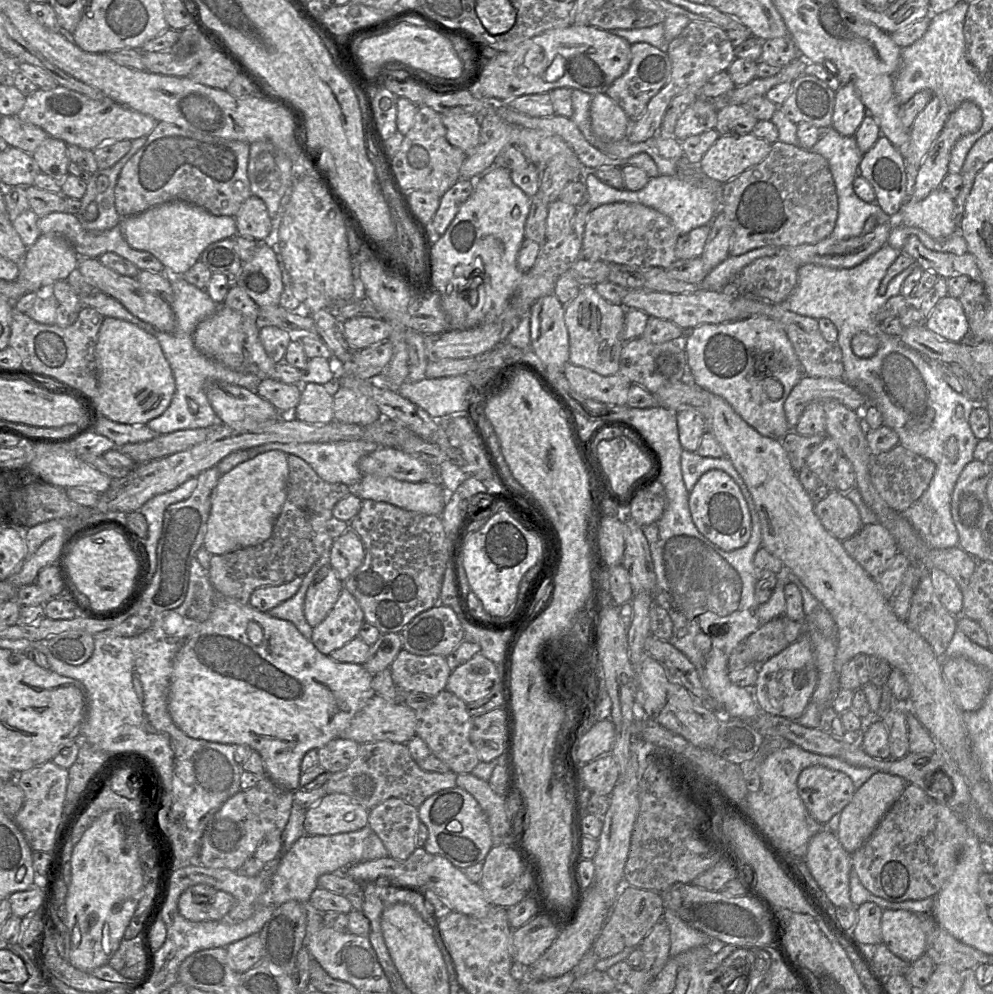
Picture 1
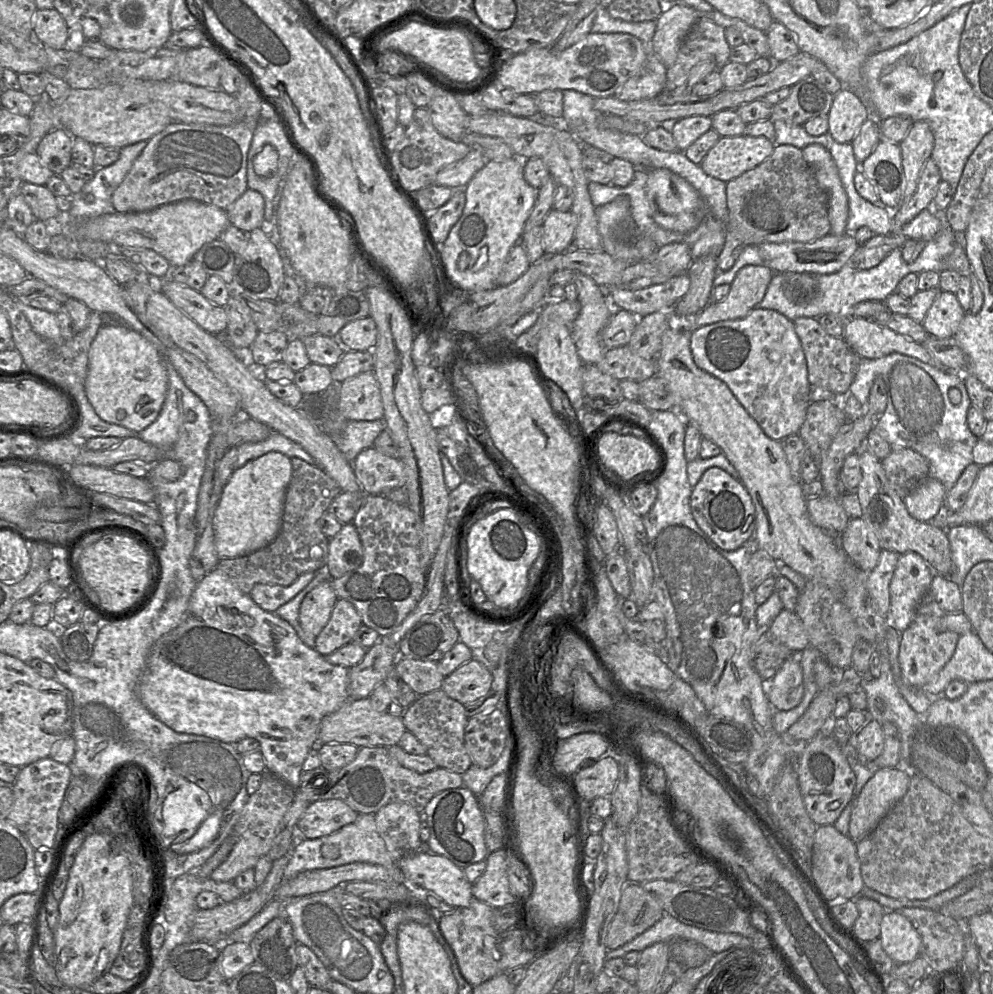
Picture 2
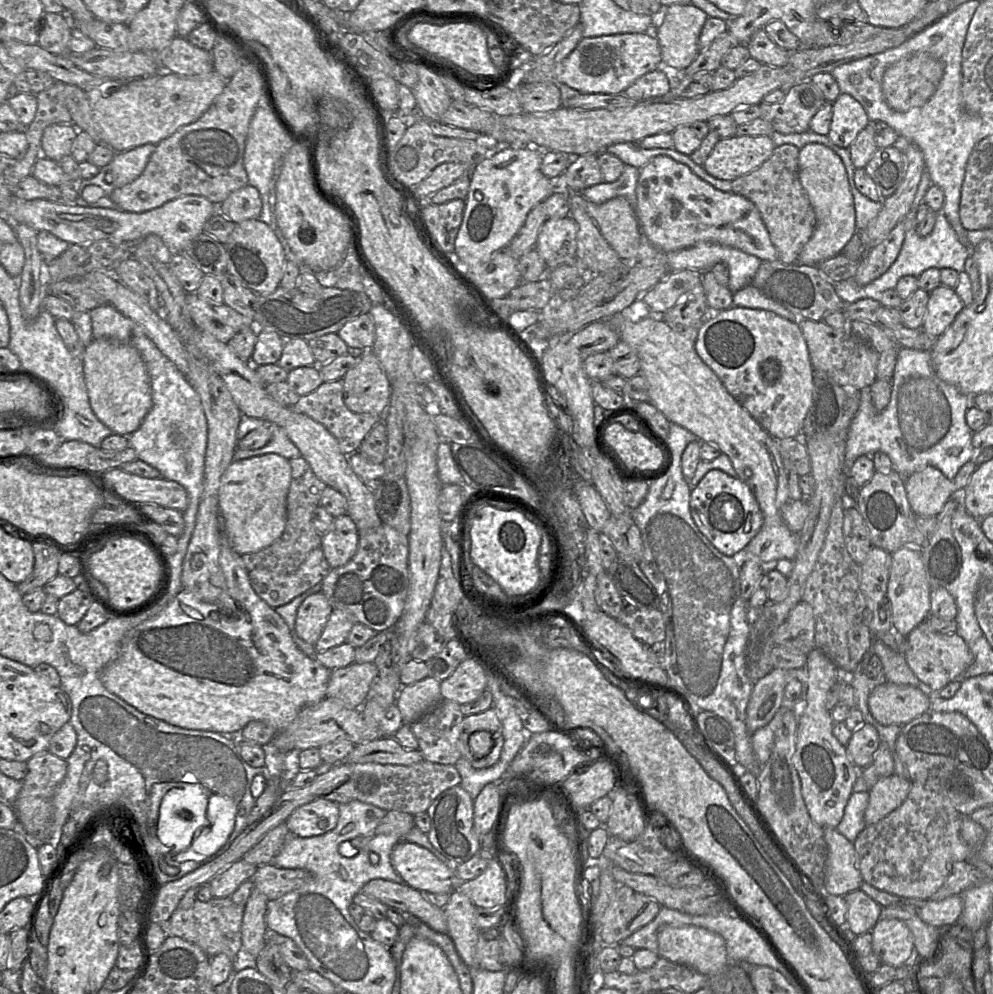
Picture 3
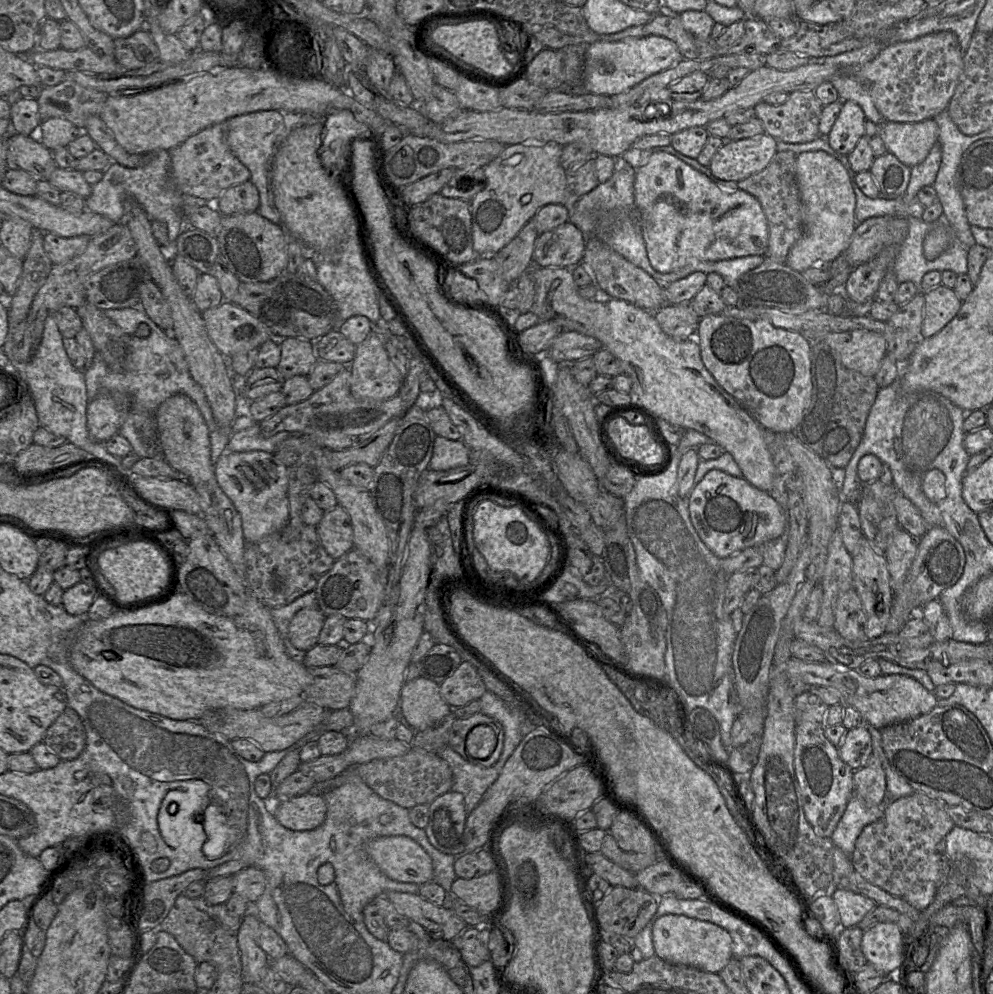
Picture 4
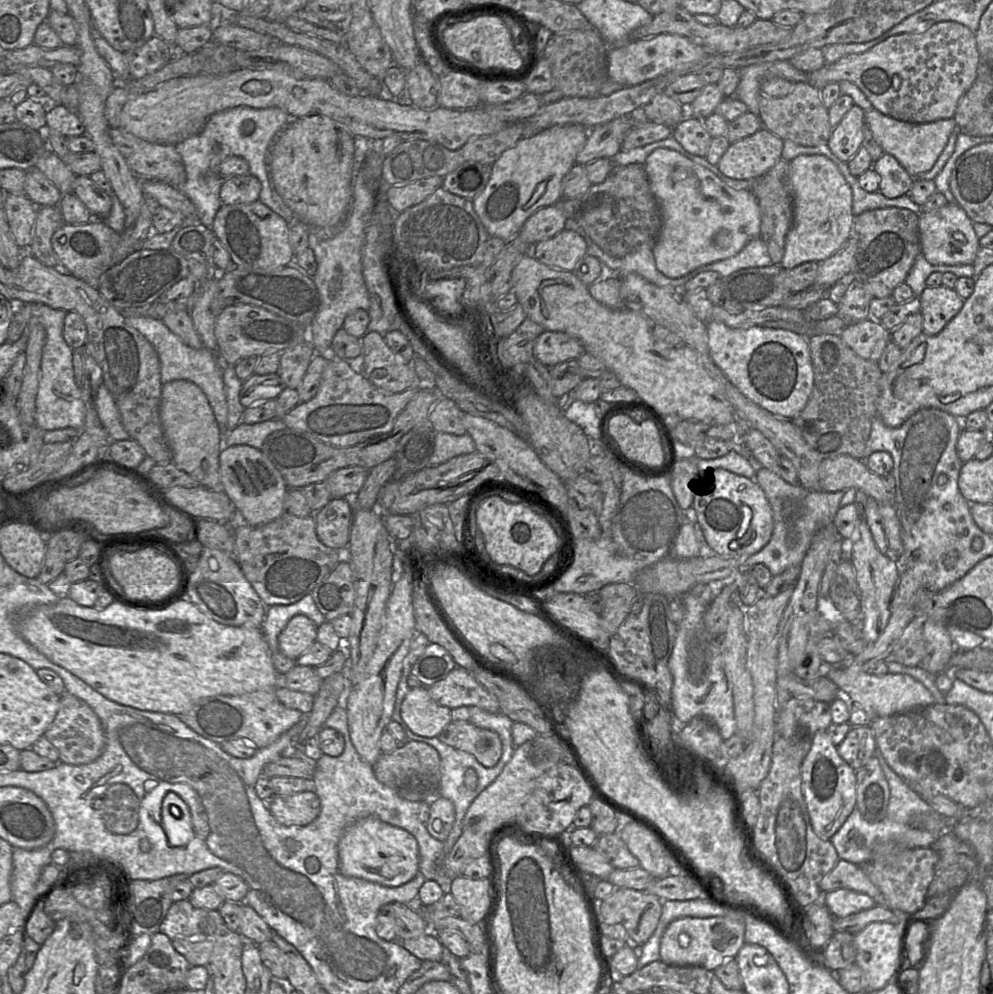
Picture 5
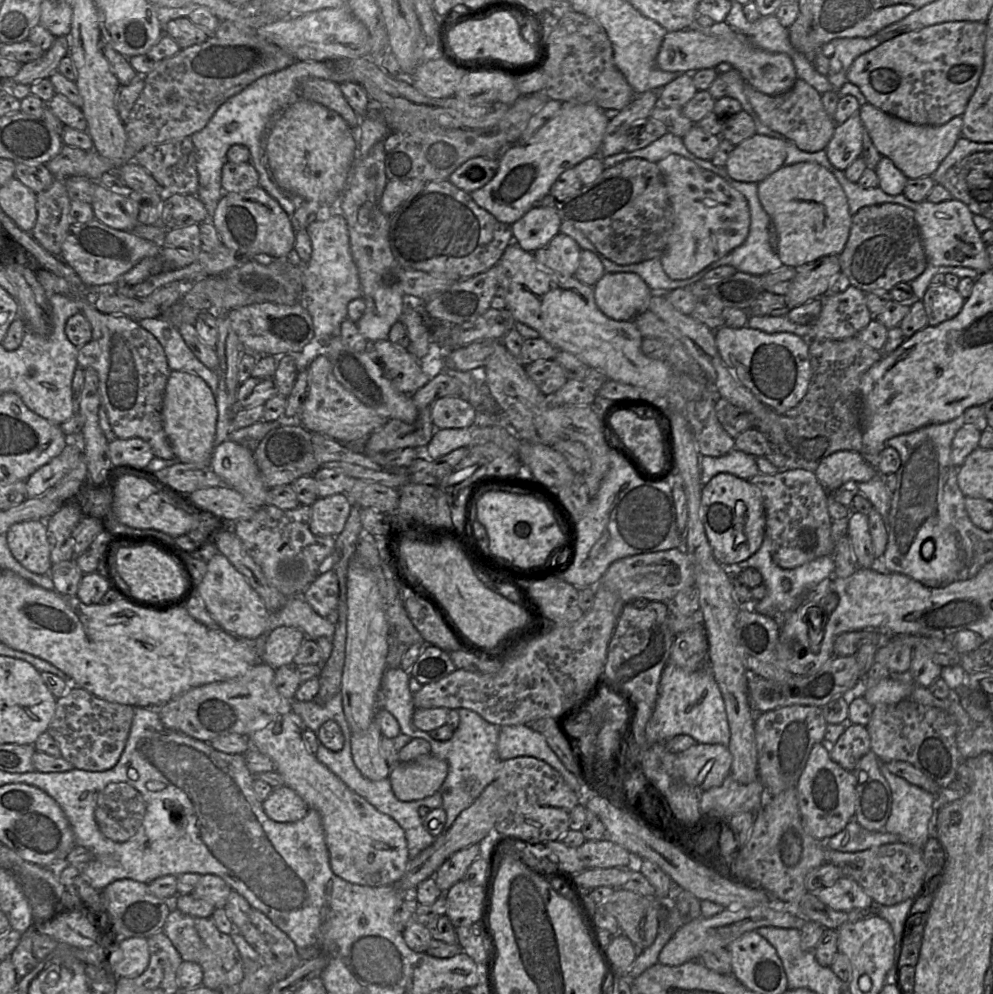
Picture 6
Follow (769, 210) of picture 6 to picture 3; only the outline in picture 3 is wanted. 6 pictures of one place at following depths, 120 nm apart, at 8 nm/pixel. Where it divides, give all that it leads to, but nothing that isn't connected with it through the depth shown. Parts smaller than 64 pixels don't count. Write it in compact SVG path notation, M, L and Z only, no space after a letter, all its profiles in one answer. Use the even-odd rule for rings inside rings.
M810 143L800 149L799 179L816 215L816 226L810 240L802 248L793 264L818 266L842 253L845 245L857 232L855 207L847 172L840 157L830 148Z

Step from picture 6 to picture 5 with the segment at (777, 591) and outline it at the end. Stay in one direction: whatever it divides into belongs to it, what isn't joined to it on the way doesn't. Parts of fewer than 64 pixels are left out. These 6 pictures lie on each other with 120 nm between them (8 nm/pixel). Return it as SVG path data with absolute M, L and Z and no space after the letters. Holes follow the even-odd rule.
M763 466L757 471L755 481L763 489L771 505L774 528L772 537L766 546L746 558L743 561L742 569L751 569L756 564L764 564L773 576L777 576L791 566L802 564L817 530L821 526L833 523L840 508L840 501L847 490L835 493L823 490L809 491L800 484L789 484L779 475ZM787 505L792 505L795 509L795 516L792 519L787 514Z

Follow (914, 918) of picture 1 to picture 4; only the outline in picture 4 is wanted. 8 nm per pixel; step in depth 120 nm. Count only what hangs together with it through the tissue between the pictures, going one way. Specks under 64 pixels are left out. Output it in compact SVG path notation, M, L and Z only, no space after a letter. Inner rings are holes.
M880 922L864 931L862 951L869 964L886 976L893 976L901 963L901 941L904 936L900 927L892 922Z

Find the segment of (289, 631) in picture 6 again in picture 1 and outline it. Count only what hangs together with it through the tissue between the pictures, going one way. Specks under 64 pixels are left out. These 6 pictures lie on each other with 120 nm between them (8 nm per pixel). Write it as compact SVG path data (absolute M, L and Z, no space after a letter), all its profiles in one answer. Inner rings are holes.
M329 564L316 573L304 600L304 616L312 628L321 623L332 610L344 589L343 582Z

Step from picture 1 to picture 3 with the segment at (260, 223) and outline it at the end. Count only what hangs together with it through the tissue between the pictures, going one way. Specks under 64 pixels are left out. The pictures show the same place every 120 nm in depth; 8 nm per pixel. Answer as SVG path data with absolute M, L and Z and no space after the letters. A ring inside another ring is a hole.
M247 184L233 191L218 206L218 211L235 224L257 219L262 211L262 199L258 189Z

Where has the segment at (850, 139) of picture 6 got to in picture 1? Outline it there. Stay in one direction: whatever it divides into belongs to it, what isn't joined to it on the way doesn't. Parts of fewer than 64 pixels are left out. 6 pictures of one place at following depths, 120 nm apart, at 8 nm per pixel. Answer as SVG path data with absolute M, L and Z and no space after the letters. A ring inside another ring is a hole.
M842 84L835 92L831 127L842 136L854 136L867 111L851 84Z

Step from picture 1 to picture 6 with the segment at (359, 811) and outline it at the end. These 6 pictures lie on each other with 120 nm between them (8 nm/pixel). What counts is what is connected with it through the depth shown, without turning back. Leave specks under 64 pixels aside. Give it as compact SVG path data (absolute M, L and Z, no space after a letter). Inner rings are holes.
M285 785L273 788L262 807L271 820L283 823L301 820L310 809L297 792Z

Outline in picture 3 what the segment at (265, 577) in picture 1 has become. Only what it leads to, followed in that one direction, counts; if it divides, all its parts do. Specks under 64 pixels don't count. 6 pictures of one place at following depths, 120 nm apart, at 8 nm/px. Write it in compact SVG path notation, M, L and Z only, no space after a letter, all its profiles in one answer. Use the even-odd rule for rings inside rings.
M302 456L288 460L291 466L291 483L287 495L285 529L282 535L270 546L254 553L241 555L248 572L264 568L278 574L291 574L300 567L312 550L321 547L322 534L315 529L312 516L320 505L322 492L327 485L314 474Z

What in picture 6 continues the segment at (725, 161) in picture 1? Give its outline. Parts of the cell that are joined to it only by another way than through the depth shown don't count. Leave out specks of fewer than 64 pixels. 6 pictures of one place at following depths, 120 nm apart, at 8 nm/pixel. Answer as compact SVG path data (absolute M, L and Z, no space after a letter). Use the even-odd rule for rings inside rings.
M755 133L737 144L724 166L731 178L759 183L784 165L783 140Z

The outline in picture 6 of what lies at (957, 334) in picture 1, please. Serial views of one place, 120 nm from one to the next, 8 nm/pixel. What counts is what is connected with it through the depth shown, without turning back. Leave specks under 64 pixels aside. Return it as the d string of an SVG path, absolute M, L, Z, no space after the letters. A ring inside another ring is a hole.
M946 284L930 285L922 299L927 315L928 325L936 326L955 317L962 309L965 299Z

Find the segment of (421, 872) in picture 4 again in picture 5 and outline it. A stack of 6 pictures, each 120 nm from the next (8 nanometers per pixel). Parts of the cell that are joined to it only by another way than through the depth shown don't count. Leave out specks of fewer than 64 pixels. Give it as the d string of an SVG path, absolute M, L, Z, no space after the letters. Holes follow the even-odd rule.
M375 816L358 820L343 833L338 844L339 870L344 876L361 878L383 886L397 887L419 873L419 848L406 830Z

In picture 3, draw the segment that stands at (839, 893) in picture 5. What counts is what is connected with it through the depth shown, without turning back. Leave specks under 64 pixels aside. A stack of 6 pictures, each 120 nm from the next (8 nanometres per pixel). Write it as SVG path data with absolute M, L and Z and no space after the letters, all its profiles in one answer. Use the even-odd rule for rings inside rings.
M861 889L843 896L847 903L847 924L852 937L871 931L881 918L883 907Z

